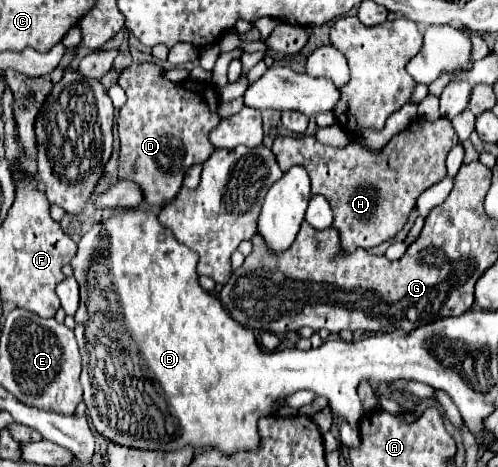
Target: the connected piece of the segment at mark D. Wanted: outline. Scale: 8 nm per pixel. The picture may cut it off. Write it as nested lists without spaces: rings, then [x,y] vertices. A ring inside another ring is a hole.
[[[138,62],[138,64],[124,68],[120,72],[118,86],[122,86],[128,96],[126,104],[120,108],[120,114],[118,114],[118,132],[120,132],[118,176],[140,184],[144,192],[144,200],[148,204],[166,204],[180,190],[184,172],[192,164],[202,164],[214,152],[214,146],[208,134],[222,120],[218,114],[218,106],[220,106],[218,90],[212,84],[196,82],[196,80],[170,82],[164,76],[164,68],[154,62]]]

